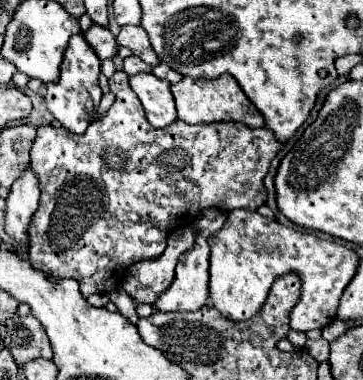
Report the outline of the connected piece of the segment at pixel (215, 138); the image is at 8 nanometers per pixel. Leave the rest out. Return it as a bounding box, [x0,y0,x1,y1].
[29,71,283,297]

